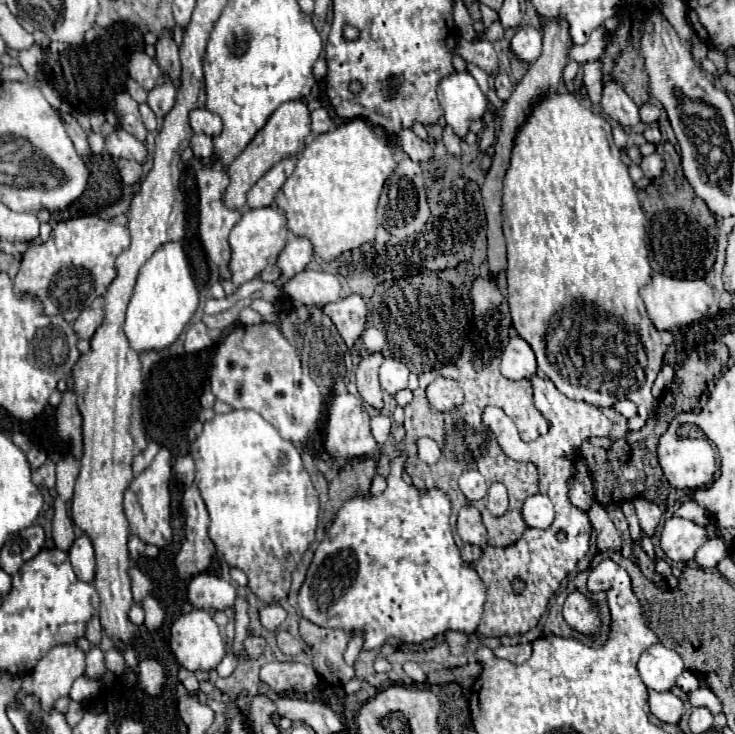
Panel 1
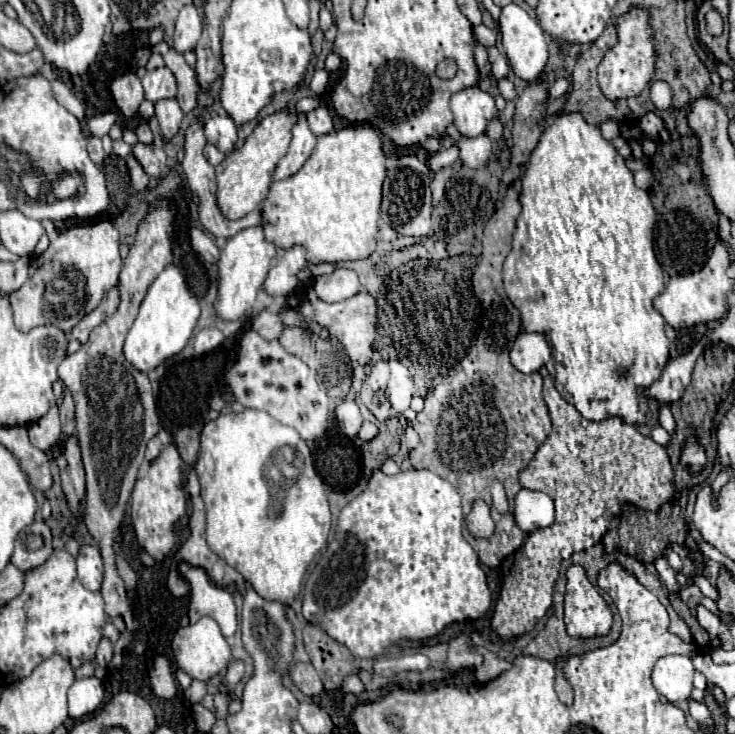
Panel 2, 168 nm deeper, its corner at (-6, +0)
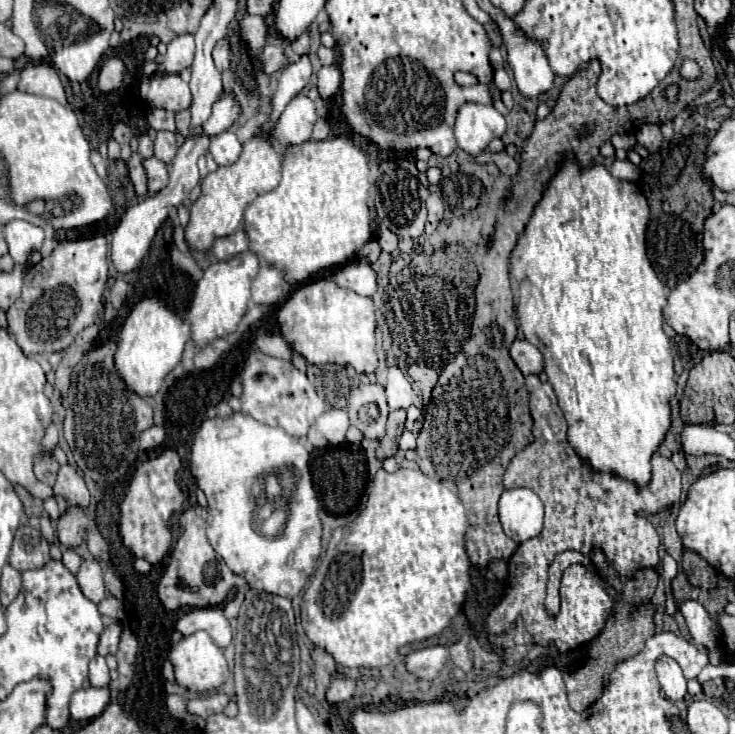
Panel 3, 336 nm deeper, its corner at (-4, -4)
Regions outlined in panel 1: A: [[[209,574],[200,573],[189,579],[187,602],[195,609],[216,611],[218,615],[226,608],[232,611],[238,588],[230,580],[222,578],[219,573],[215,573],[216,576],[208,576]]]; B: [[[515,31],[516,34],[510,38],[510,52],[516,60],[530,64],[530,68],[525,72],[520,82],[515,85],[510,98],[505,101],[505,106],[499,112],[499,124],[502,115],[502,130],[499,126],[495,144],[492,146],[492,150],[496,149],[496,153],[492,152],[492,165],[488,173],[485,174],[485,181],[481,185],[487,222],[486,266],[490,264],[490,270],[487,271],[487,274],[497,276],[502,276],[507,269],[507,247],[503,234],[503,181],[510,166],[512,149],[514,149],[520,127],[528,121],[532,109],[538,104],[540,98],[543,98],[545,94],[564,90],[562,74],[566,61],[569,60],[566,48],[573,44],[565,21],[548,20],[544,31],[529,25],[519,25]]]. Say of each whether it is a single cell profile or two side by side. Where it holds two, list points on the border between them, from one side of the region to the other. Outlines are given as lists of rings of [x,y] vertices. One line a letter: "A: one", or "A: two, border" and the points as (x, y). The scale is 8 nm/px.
A: one
B: two, border (543, 31), (540, 53), (530, 65)

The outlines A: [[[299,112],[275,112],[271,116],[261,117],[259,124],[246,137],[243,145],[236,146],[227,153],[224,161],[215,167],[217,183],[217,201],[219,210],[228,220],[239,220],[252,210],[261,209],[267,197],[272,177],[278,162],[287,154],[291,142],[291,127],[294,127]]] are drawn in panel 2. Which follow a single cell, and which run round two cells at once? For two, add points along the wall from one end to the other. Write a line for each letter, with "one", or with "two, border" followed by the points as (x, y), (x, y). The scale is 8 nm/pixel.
A: one

